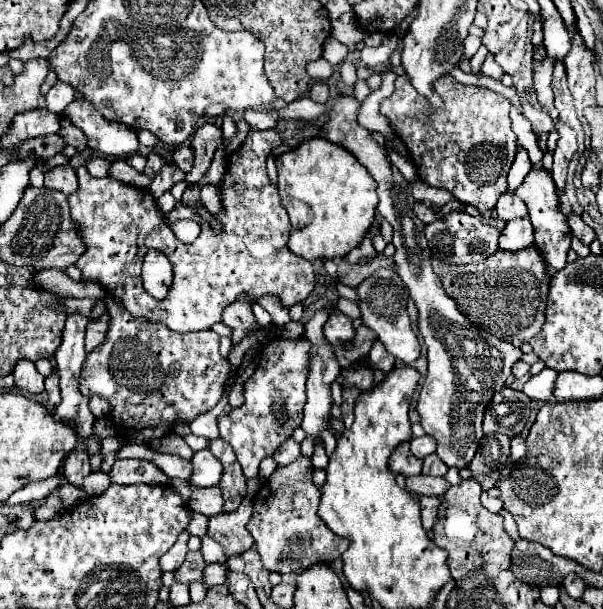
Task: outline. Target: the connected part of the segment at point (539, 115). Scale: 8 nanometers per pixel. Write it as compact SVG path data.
M521 99L521 107L523 107L523 115L531 121L531 125L533 125L533 129L539 133L539 135L543 135L543 151L547 151L547 145L545 145L545 141L547 141L547 135L549 135L549 131L553 129L553 123L551 123L551 117L547 115L547 111L543 111L543 107L537 107L537 105L533 105L529 99Z

